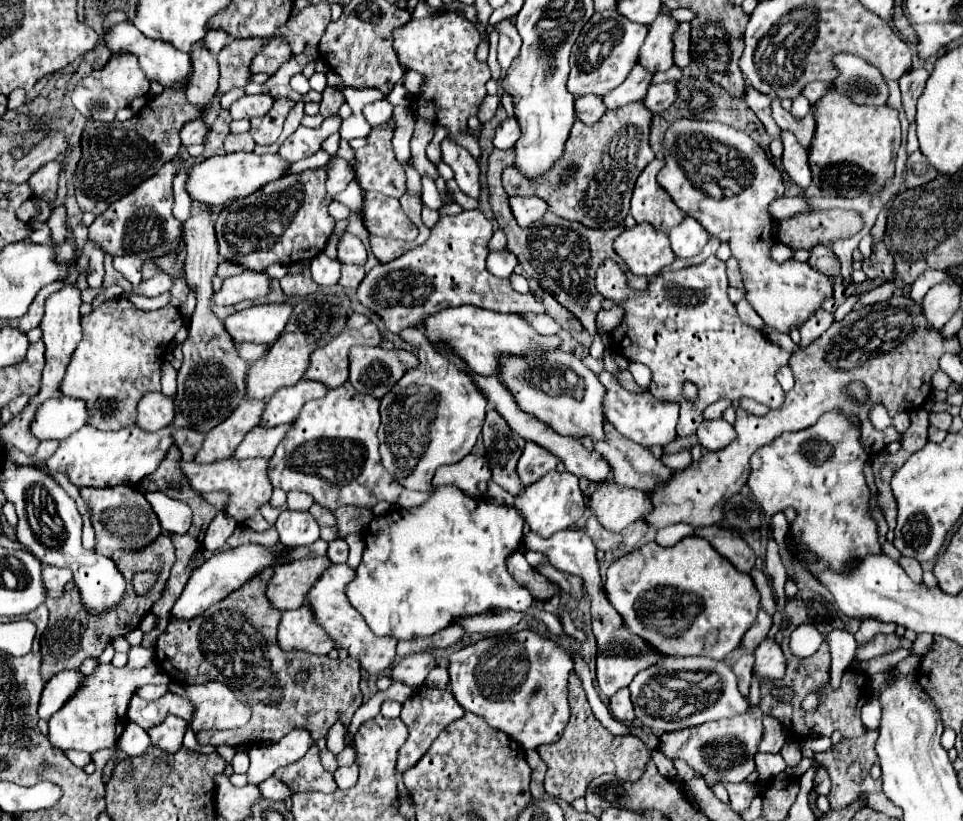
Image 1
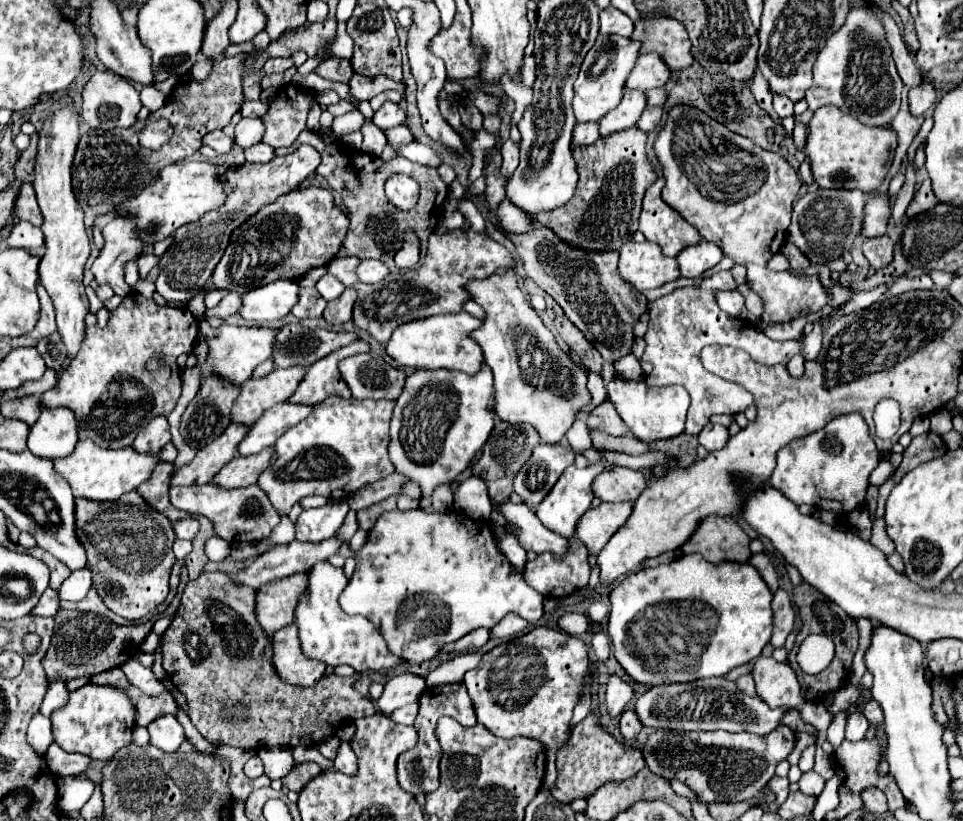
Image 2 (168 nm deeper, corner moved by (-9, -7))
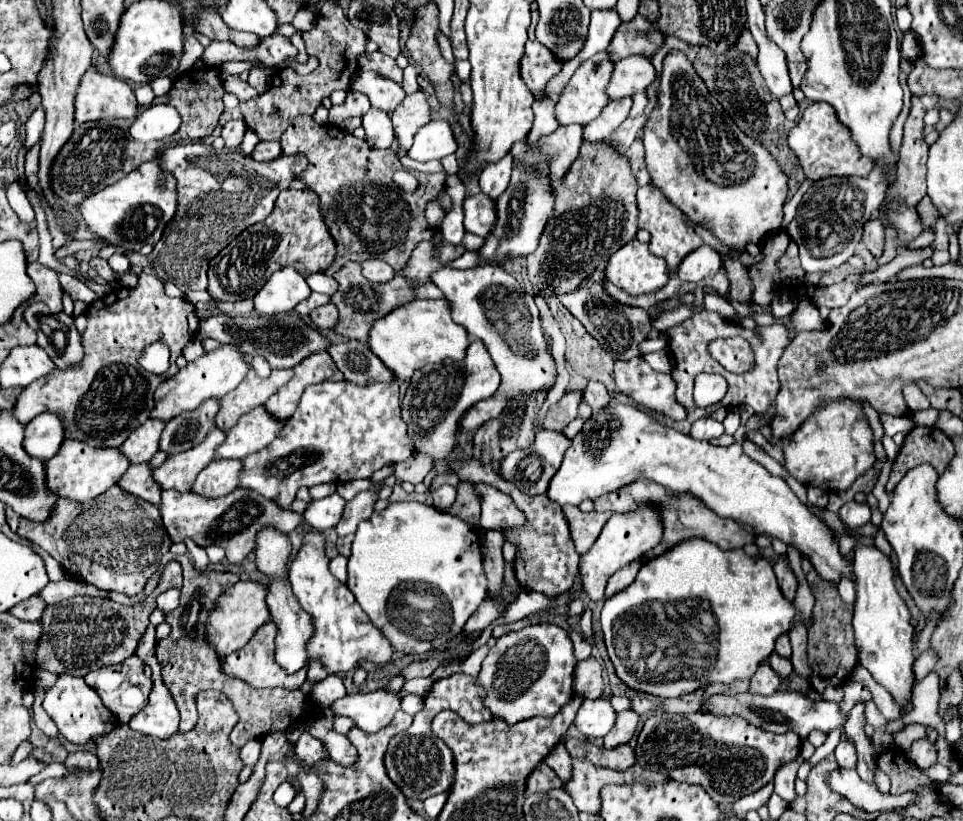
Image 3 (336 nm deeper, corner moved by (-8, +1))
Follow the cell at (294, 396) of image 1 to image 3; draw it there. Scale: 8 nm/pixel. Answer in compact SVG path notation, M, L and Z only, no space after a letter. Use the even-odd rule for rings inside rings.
M259 406L245 414L235 428L227 432L225 442L217 448L217 458L243 458L259 452L283 430L283 420L271 416L265 406Z

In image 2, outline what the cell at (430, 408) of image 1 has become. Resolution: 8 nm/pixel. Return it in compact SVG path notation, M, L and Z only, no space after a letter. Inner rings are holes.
M482 364L482 368L472 376L456 370L424 370L412 372L406 378L406 386L394 408L390 424L392 444L388 450L396 472L402 472L410 480L414 480L422 488L424 496L430 496L432 488L436 488L438 484L450 484L466 466L472 464L474 456L488 440L496 422L492 412L488 412L488 400L492 400L492 378L492 370L486 364Z

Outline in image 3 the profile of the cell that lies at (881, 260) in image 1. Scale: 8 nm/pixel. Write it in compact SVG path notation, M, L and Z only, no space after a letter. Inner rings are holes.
M879 216L867 220L865 228L863 228L863 244L867 246L867 250L879 258L883 254L883 220Z

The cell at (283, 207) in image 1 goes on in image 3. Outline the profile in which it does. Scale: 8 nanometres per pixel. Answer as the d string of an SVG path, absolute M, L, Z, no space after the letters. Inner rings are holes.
M283 190L275 200L275 208L267 220L253 224L243 230L223 252L219 252L209 264L209 294L217 302L235 302L253 298L253 294L263 288L263 284L271 278L275 270L285 266L293 266L301 276L309 276L313 272L323 272L335 256L335 240L327 232L327 224L323 220L319 208L319 196L305 190Z

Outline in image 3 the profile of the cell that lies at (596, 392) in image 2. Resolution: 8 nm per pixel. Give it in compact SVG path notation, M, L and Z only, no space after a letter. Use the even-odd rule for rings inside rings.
M567 390L563 394L563 398L553 404L543 420L543 428L547 430L555 430L555 432L563 432L563 428L577 418L577 408L583 400L583 390Z

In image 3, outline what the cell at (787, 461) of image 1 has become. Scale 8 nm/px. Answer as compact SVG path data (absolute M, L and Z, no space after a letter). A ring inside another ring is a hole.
M837 400L809 416L785 442L785 468L803 486L817 486L827 492L847 490L861 474L865 474L875 464L873 442L873 430L863 408L851 400Z

